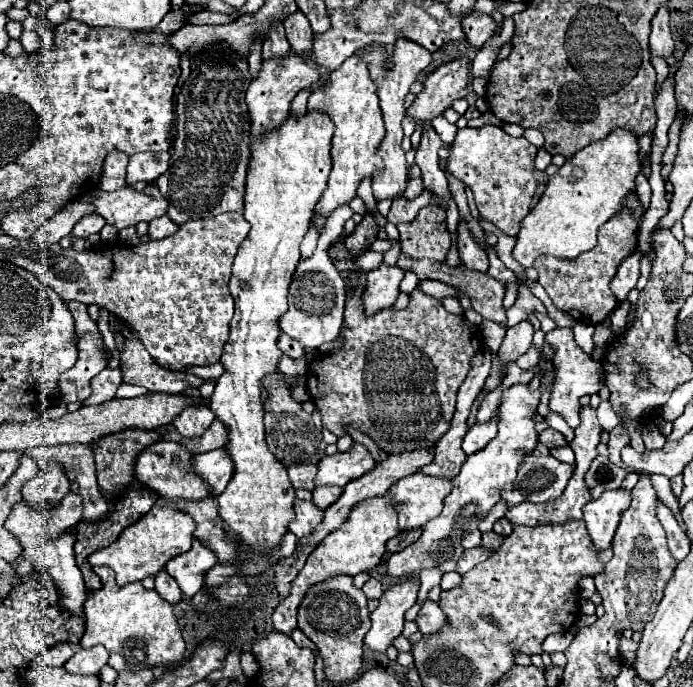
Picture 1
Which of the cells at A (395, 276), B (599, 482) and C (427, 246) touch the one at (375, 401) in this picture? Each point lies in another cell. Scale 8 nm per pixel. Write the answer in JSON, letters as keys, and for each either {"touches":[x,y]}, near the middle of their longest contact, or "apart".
{"A":{"touches":[362,305]},"B":"apart","C":"apart"}

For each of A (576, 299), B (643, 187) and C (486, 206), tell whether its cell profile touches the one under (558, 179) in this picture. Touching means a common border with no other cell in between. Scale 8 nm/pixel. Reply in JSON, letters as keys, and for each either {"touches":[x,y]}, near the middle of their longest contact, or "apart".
{"A":{"touches":[584,251]},"B":{"touches":[635,178]},"C":{"touches":[520,223]}}

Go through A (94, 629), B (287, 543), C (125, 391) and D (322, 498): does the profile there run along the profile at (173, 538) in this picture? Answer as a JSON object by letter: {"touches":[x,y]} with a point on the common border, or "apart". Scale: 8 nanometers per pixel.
{"A":{"touches":[118,583]},"B":"apart","C":"apart","D":"apart"}

